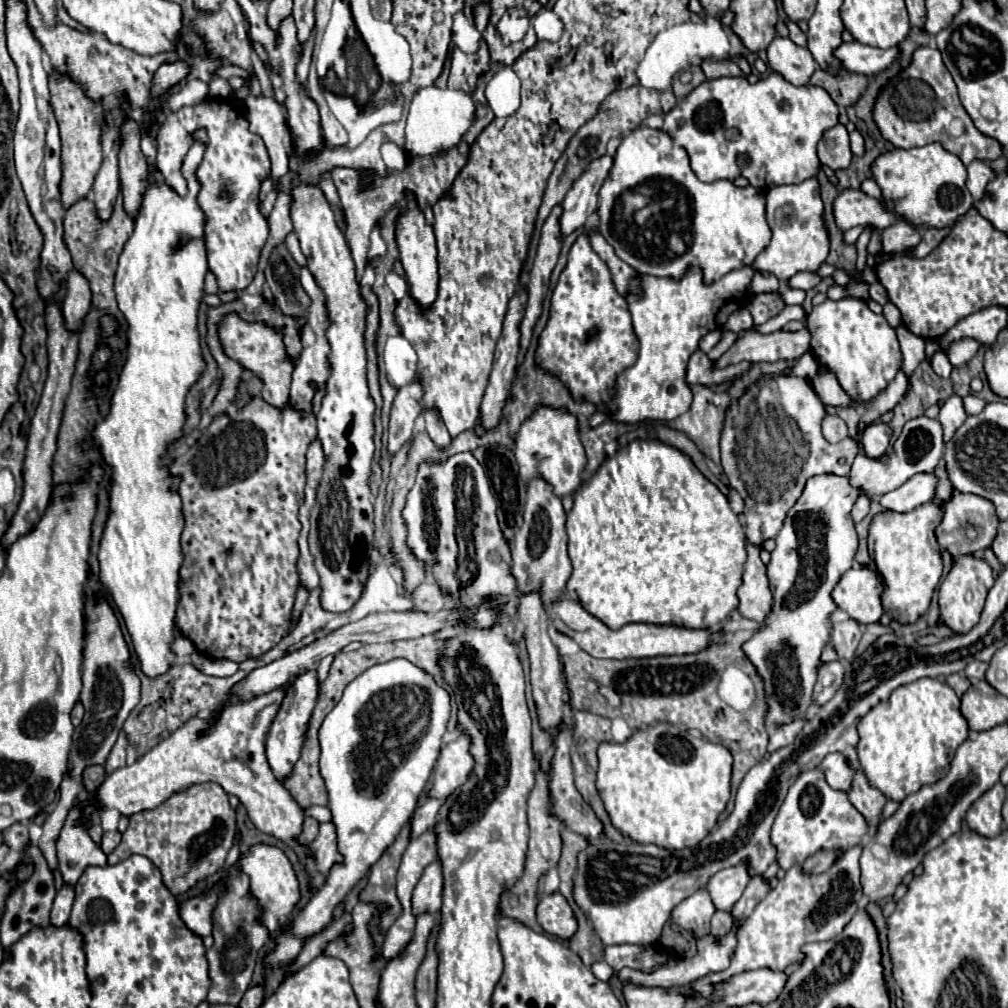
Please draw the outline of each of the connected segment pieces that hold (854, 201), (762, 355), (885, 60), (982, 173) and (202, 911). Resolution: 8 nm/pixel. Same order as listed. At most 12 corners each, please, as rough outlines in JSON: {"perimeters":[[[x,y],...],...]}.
{"perimeters":[[[846,189],[834,201],[836,225],[886,229],[900,221],[882,199]],[[748,329],[716,361],[798,361],[810,333]],[[842,43],[836,57],[846,71],[878,75],[892,67],[900,47]],[[982,161],[968,165],[968,189],[976,201],[984,197],[994,171]],[[220,883],[206,895],[186,901],[180,917],[186,927],[208,937]]]}

